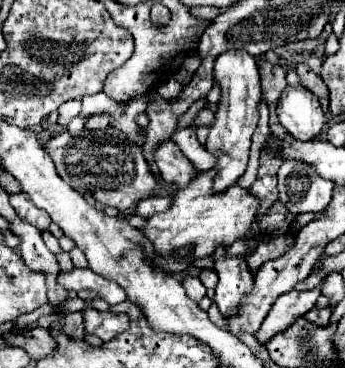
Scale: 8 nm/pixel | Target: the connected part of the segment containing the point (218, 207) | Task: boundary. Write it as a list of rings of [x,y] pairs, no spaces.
[[[215,169],[199,173],[189,187],[181,189],[173,197],[171,209],[157,213],[147,219],[143,235],[155,245],[155,267],[165,273],[179,273],[191,267],[199,257],[209,257],[217,245],[233,245],[237,239],[245,239],[251,225],[257,221],[259,199],[239,185],[227,187],[223,195],[211,195],[211,179],[215,179]]]

